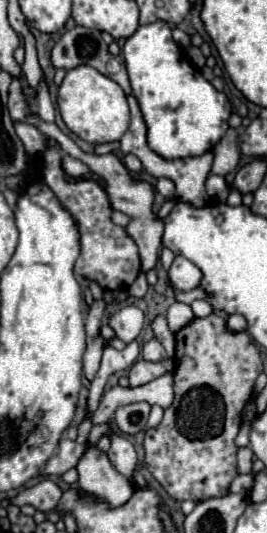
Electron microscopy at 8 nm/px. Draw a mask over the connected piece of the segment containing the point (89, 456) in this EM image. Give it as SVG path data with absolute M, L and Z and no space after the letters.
M97 447L89 449L81 457L77 471L79 491L89 497L95 497L95 501L105 501L107 505L121 507L135 493L135 487L129 483L129 479L115 471L111 461L107 459L107 453L99 451Z

